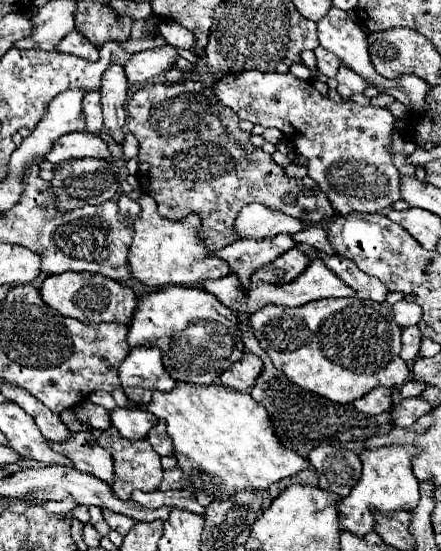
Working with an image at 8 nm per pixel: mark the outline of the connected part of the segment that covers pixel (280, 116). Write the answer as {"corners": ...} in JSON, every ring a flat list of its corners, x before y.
{"corners":[[243,71,239,75,225,73,211,87,215,97,235,111,239,119,251,121,253,125,275,127,283,131,287,141,295,147,299,155,307,159,307,175,325,191,331,207,339,215,353,213,379,213,389,209,391,203,401,199,399,193,399,171,393,165,391,155,391,129,393,115,389,109,381,107,363,107,351,101,333,103,327,95,321,95,309,81,297,79,293,73,261,73,261,71]]}

